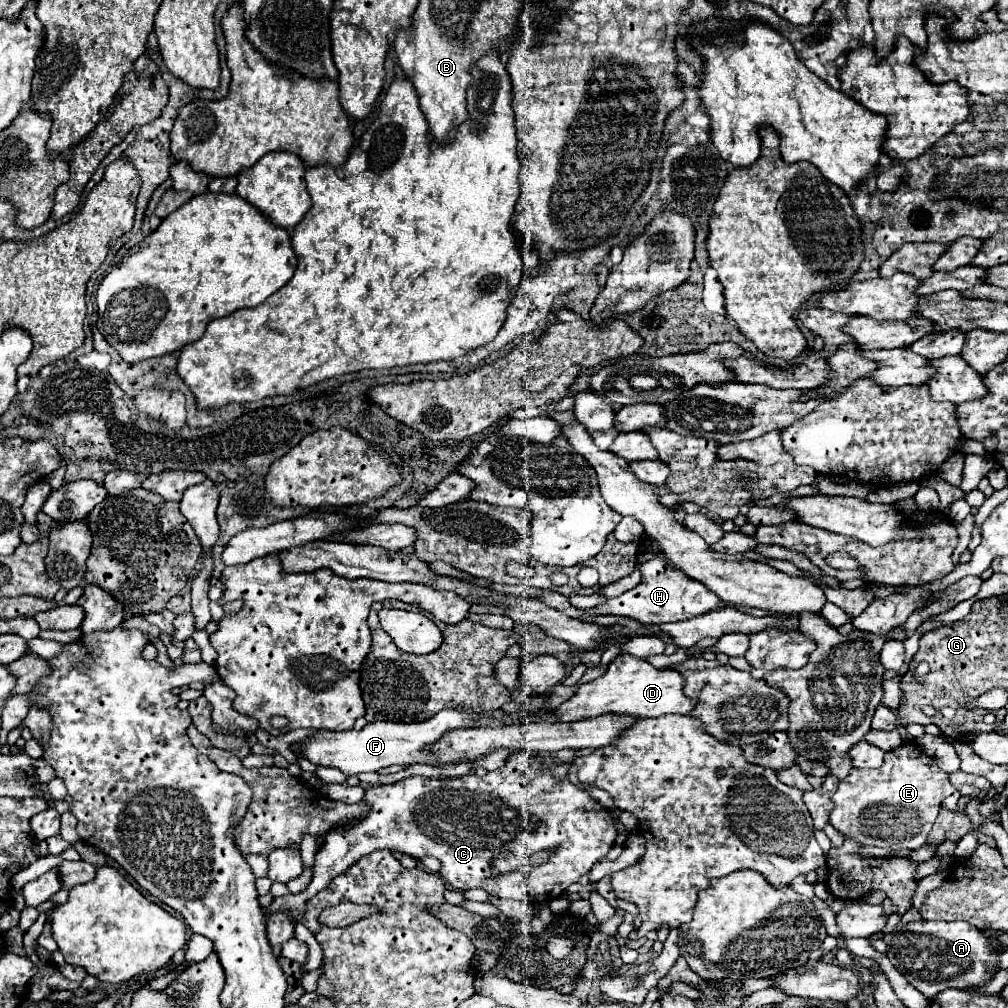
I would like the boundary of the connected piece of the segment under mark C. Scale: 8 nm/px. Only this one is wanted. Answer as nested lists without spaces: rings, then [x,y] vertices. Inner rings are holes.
[[[523,751],[511,753],[503,767],[489,771],[483,777],[475,777],[473,773],[455,779],[407,777],[393,785],[371,787],[365,793],[365,801],[371,805],[371,811],[365,819],[329,831],[325,845],[315,855],[315,873],[309,887],[299,895],[275,899],[269,907],[269,913],[285,909],[291,913],[293,923],[297,923],[305,911],[307,899],[325,889],[333,877],[337,877],[351,863],[361,859],[361,855],[373,853],[377,849],[403,851],[415,859],[427,855],[439,859],[441,877],[457,891],[481,887],[501,899],[527,901],[529,897],[531,903],[543,903],[549,899],[557,899],[571,883],[577,883],[585,873],[589,873],[589,869],[601,857],[607,855],[613,841],[617,839],[617,829],[607,809],[599,807],[597,801],[593,801],[585,789],[579,789],[569,779],[555,779],[553,771],[547,769],[543,761],[535,757],[531,759],[531,755]],[[577,801],[589,801],[589,805],[583,803],[583,809],[579,811]]]

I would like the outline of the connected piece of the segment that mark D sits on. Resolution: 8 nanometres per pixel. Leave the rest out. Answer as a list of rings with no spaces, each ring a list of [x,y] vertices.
[[[625,653],[609,665],[609,671],[603,677],[597,677],[595,681],[579,685],[575,689],[575,695],[569,701],[561,703],[555,713],[557,713],[557,721],[565,721],[565,723],[591,719],[605,713],[633,715],[641,719],[661,717],[667,713],[689,715],[695,703],[691,703],[691,699],[687,699],[681,689],[683,689],[683,675],[677,675],[677,671],[655,669],[645,659]]]

